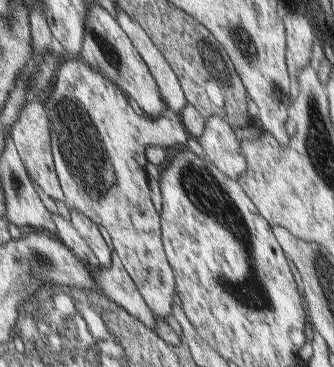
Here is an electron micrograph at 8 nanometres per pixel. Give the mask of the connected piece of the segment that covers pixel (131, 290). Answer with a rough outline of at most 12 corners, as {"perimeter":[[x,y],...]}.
{"perimeter":[[118,254],[90,268],[101,294],[149,328],[155,316]]}

